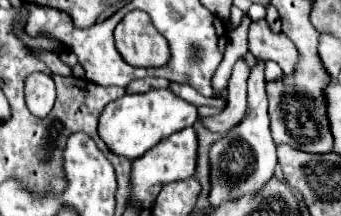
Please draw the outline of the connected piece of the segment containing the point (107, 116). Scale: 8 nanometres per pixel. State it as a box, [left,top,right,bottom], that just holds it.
[99,90,197,160]

